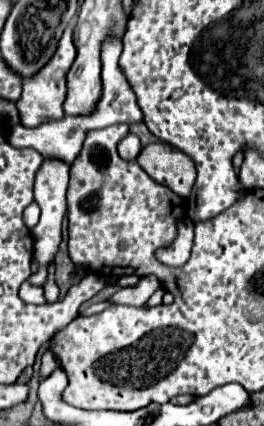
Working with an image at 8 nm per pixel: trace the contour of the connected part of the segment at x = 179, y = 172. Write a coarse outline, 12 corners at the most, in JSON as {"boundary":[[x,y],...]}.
{"boundary":[[166,142],[142,148],[136,162],[154,182],[190,196],[194,160]]}

